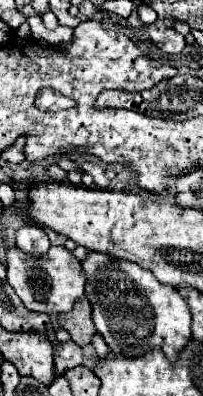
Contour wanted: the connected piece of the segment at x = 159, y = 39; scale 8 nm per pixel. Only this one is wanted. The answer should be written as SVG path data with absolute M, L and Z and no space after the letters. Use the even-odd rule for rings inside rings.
M160 20L148 26L148 34L152 42L166 54L180 54L184 50L184 36L172 28L166 28Z

